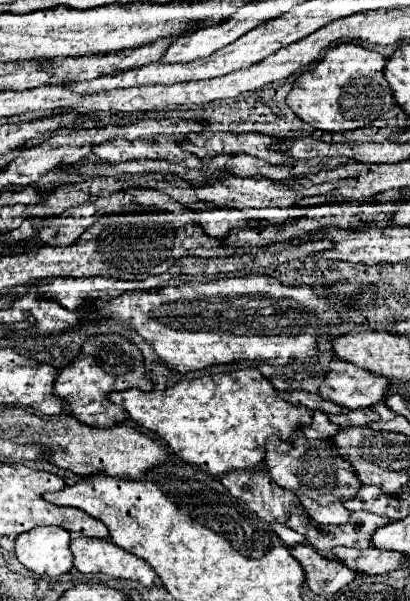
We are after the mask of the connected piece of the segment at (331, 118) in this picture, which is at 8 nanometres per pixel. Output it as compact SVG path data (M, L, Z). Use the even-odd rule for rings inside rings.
M338 43L326 51L324 59L318 61L316 67L304 69L296 77L292 91L286 97L286 103L302 121L306 121L308 125L312 125L314 129L320 129L320 131L342 133L342 131L364 127L364 125L380 119L384 113L388 113L394 107L392 91L382 73L384 65L386 65L386 59L376 51L364 49L362 45L356 45L356 43Z

